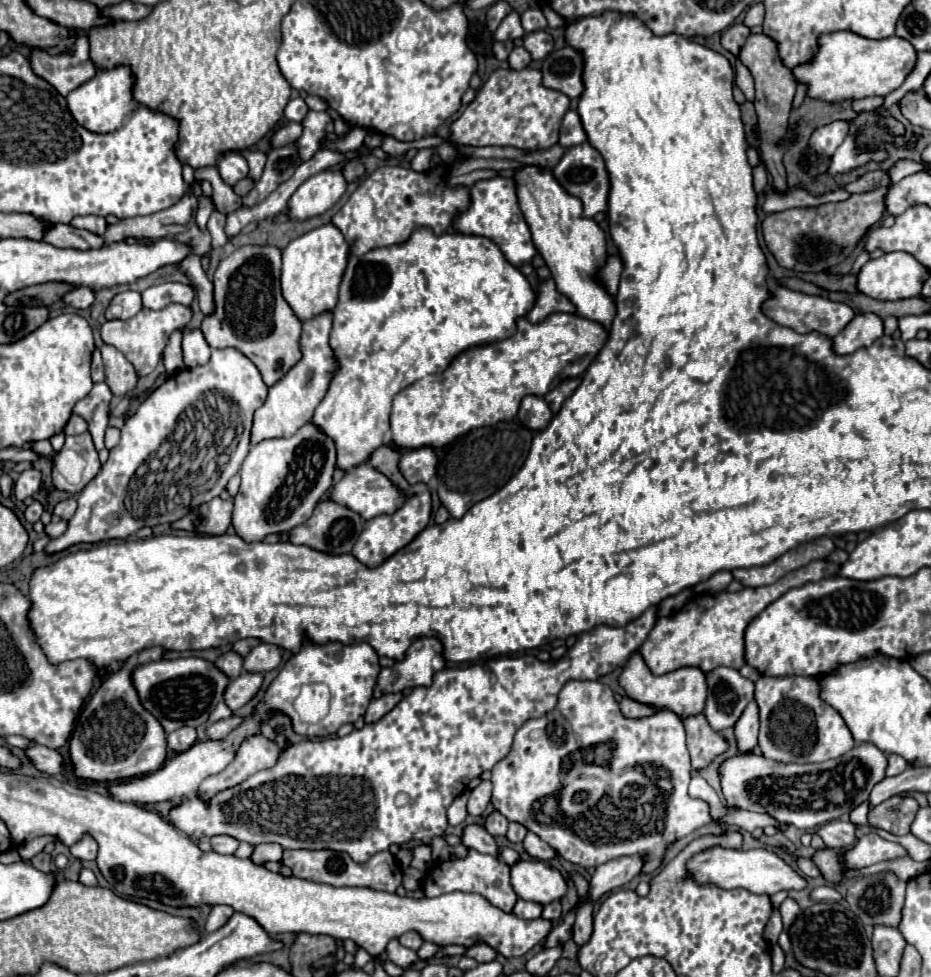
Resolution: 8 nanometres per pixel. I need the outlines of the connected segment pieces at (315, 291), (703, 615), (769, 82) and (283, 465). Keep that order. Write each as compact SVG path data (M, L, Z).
M323 224L295 240L283 250L283 272L281 290L283 298L289 302L299 320L309 320L325 310L333 310L337 304L339 284L347 268L349 246L339 228L333 224Z
M817 560L799 570L785 574L779 582L759 588L743 588L739 592L719 592L713 596L697 596L679 614L669 618L659 618L655 628L649 632L641 646L645 664L653 674L665 674L683 666L697 666L703 672L711 672L717 666L729 666L739 670L743 662L743 634L747 624L763 612L771 602L783 596L791 588L799 588L807 582L817 582L823 578L835 578L839 574L839 564L831 560Z
M751 34L741 48L739 54L741 62L751 70L751 76L755 78L755 112L761 132L761 154L765 160L765 166L773 178L773 188L779 194L785 194L789 190L785 180L785 168L783 168L783 154L785 154L785 132L787 132L787 120L791 112L791 102L795 96L795 80L791 70L783 64L777 52L777 42L765 34Z
M313 422L301 426L291 438L261 440L251 446L241 466L241 488L233 508L233 528L245 542L259 542L267 534L289 532L313 514L317 502L333 484L337 452L333 440Z

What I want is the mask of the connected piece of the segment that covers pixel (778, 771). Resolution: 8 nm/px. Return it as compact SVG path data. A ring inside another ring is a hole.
M859 742L841 758L821 764L785 764L767 760L761 754L735 756L721 766L721 786L729 806L769 814L777 822L799 830L813 830L831 820L849 818L851 810L869 800L875 784L885 778L887 754L871 742Z

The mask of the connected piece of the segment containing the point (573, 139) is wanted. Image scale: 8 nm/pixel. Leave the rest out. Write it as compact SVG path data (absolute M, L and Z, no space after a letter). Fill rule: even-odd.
M569 110L563 118L563 124L561 124L561 138L559 138L559 144L563 148L571 148L571 146L577 146L581 142L587 140L587 134L581 126L581 118L577 112Z

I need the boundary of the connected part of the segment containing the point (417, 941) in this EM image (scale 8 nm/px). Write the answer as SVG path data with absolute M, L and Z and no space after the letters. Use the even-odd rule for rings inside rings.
M405 932L405 934L399 938L399 942L401 942L405 948L417 952L417 950L421 948L421 944L423 944L423 938L421 938L417 932Z

